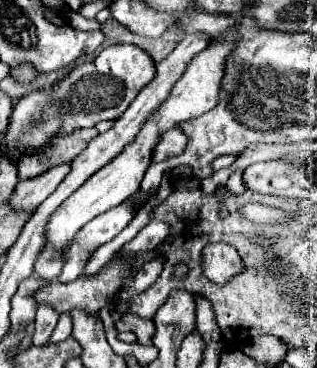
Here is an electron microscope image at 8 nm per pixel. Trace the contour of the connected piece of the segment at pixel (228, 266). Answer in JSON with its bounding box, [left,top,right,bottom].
[202,243,242,285]

